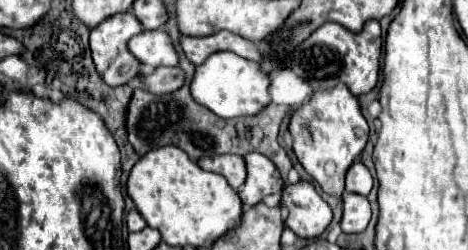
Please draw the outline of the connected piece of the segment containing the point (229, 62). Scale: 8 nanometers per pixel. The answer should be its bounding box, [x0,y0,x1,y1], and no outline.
[191,51,271,119]

